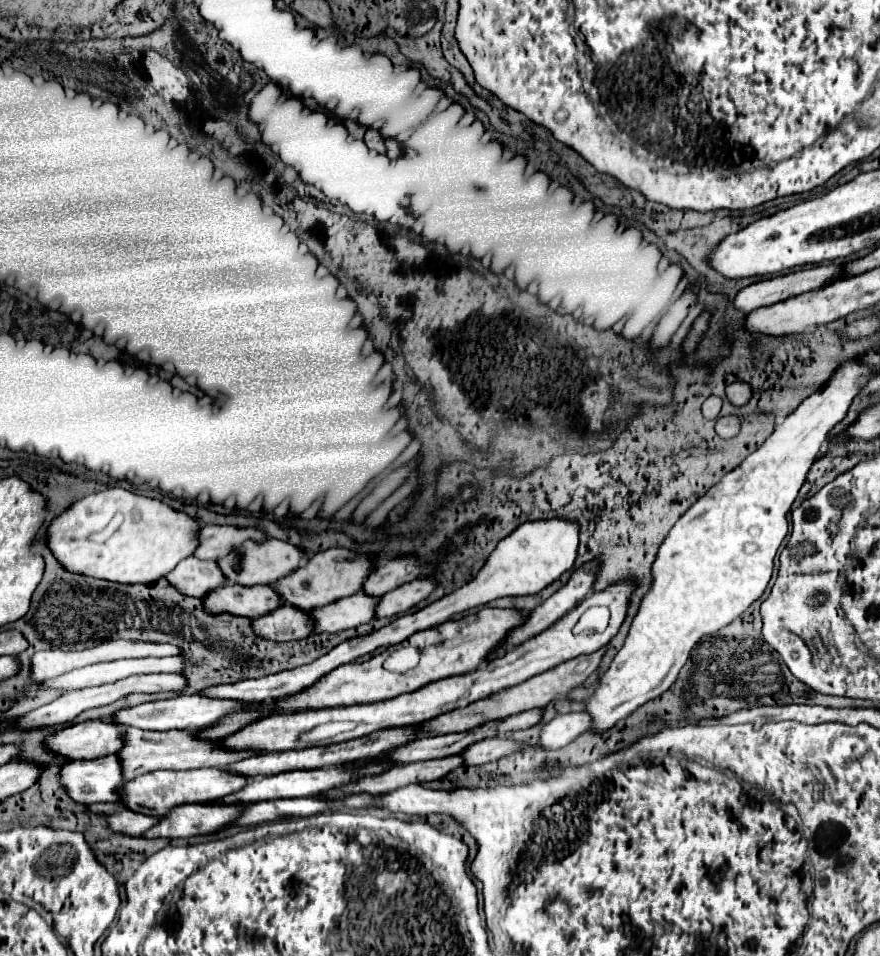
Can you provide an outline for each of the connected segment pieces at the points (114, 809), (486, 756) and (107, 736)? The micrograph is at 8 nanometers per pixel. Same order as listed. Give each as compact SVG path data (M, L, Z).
M121 802L93 804L93 806L89 806L89 812L91 810L95 814L103 814L107 818L109 830L115 830L115 832L121 832L121 834L131 834L131 836L141 836L147 828L151 828L155 822L159 822L157 818L135 814L135 812L127 810Z
M485 738L485 740L473 742L465 750L461 750L459 756L463 758L465 766L479 766L479 764L509 756L523 748L527 748L527 746L513 746L513 742L505 742L503 738Z
M87 720L81 724L67 726L43 740L43 746L69 760L77 758L99 758L115 754L119 744L119 728L115 722L107 720Z

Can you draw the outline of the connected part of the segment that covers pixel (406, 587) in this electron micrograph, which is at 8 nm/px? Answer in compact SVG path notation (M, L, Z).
M417 578L413 582L407 582L391 592L387 592L381 598L381 602L375 606L375 618L391 618L391 616L407 612L409 608L413 608L421 600L425 600L433 592L435 586L437 586L435 580Z

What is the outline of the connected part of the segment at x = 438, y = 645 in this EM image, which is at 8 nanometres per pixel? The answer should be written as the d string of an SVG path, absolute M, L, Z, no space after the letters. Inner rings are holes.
M483 608L477 614L465 616L461 620L447 620L435 628L429 630L421 630L417 634L413 634L411 638L407 638L405 642L401 642L399 646L391 646L381 654L371 656L365 662L347 662L341 664L339 668L331 670L329 674L321 676L317 682L313 682L311 686L303 688L297 694L289 694L271 702L259 702L259 704L249 704L239 712L231 712L223 718L219 718L217 722L213 722L207 728L195 730L193 736L199 740L209 740L209 742L217 742L223 740L231 734L235 734L237 730L265 718L271 716L275 712L303 712L303 710L319 710L319 708L333 708L333 706L351 706L351 704L371 704L371 702L381 702L381 700L391 700L395 696L407 694L407 692L415 692L423 686L427 686L429 682L437 682L449 676L459 676L459 674L467 674L477 670L479 666L485 664L485 650L491 650L493 646L497 646L497 642L501 642L501 638L505 638L505 630L509 630L509 626L513 626L513 622L521 622L521 614L517 610L499 610L499 608ZM401 646L415 646L421 654L419 664L405 672L405 674L397 674L397 672L389 672L383 668L383 660Z

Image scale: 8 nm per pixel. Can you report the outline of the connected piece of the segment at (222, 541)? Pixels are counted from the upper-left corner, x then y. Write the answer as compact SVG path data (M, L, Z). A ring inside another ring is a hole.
M201 526L199 546L193 556L199 560L217 560L229 546L237 546L237 542L245 542L245 538L267 538L257 528L235 528L235 526Z

